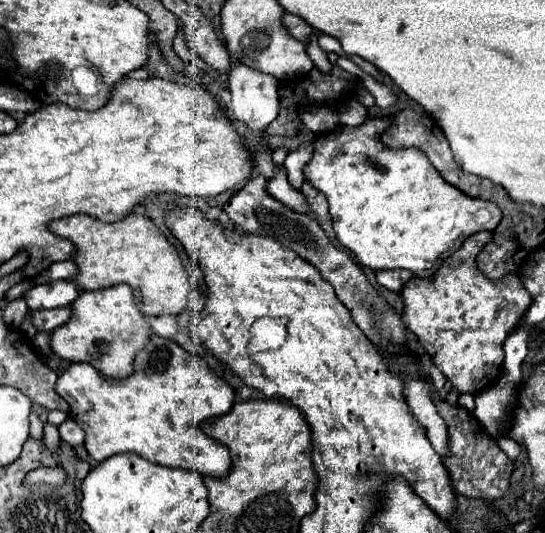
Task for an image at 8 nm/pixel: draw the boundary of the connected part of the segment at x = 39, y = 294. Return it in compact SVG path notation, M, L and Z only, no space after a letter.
M53 281L45 285L31 287L23 297L27 299L29 309L55 309L55 307L67 307L77 295L79 287L73 281Z

